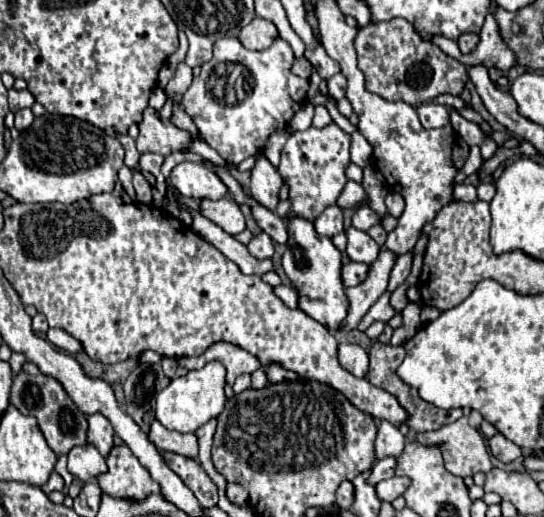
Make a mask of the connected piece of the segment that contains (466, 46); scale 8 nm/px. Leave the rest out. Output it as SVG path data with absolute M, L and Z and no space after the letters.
M466 32L464 36L460 36L460 38L458 38L458 46L460 46L462 54L470 54L470 52L478 46L478 34Z

